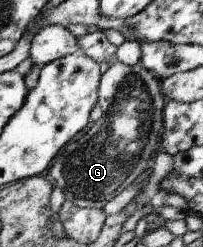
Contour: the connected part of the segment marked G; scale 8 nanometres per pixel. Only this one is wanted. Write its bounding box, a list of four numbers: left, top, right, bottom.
[44,61,166,209]

